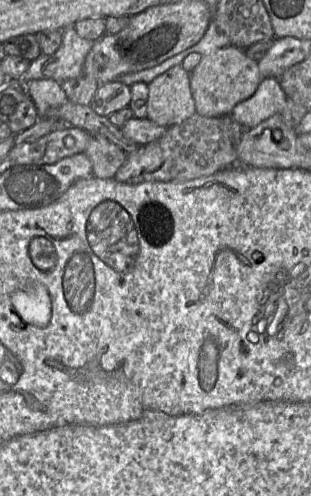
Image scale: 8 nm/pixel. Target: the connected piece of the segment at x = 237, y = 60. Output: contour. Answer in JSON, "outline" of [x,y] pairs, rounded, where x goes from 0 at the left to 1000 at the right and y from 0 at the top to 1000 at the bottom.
{"outline":[[[733,91],[653,111],[640,129],[611,147],[611,177],[630,228],[659,236],[740,230],[768,206],[820,188],[842,159],[830,123],[801,117],[788,99]]]}

